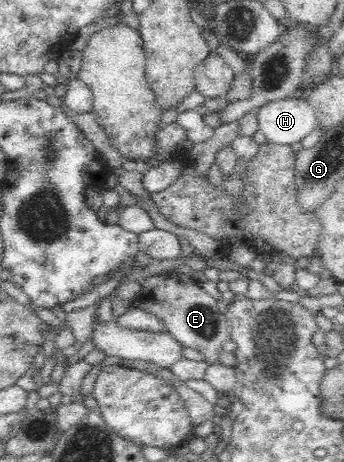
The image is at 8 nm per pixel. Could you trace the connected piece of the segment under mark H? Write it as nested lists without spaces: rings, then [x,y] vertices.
[[[305,95],[272,101],[257,113],[258,129],[266,141],[277,145],[301,142],[318,126]]]

